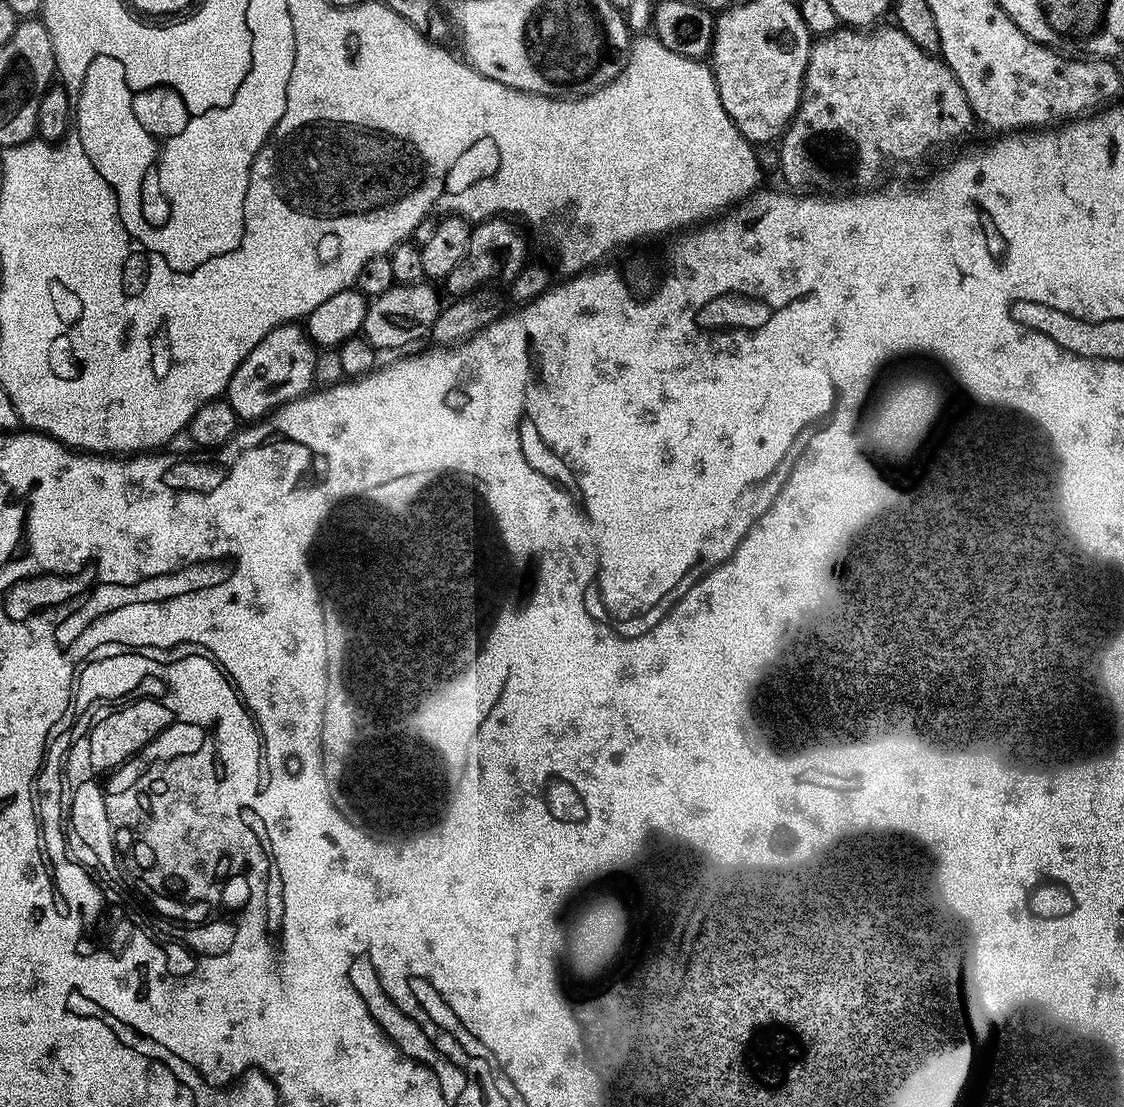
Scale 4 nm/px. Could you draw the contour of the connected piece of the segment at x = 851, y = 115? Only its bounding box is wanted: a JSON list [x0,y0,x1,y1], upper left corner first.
[778,26,974,194]

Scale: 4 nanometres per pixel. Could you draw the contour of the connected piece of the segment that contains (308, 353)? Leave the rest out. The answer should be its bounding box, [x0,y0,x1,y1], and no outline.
[226,323,317,422]

